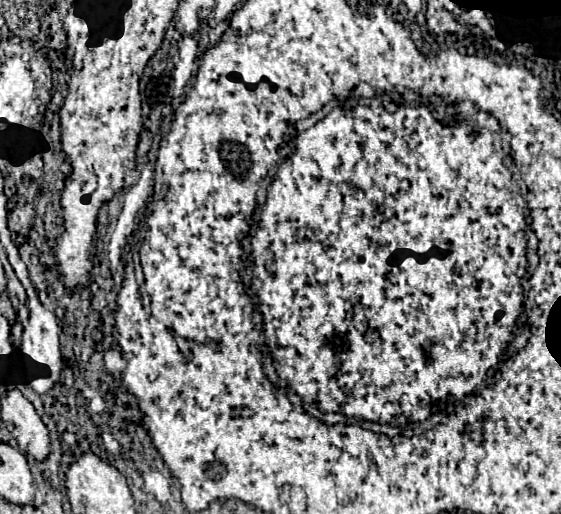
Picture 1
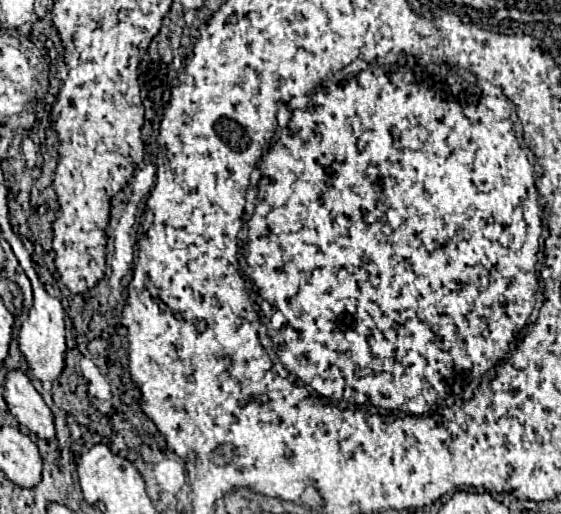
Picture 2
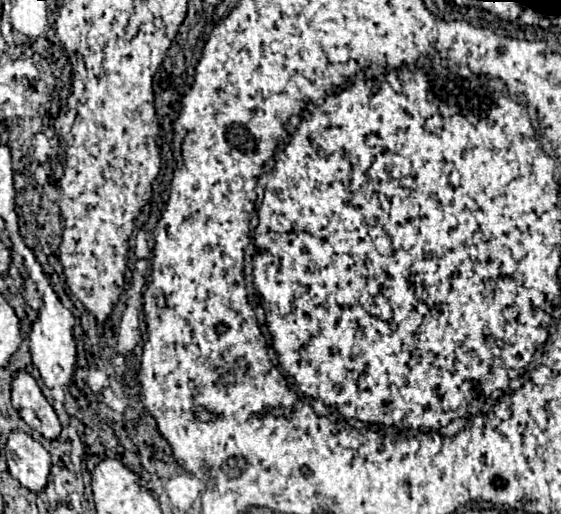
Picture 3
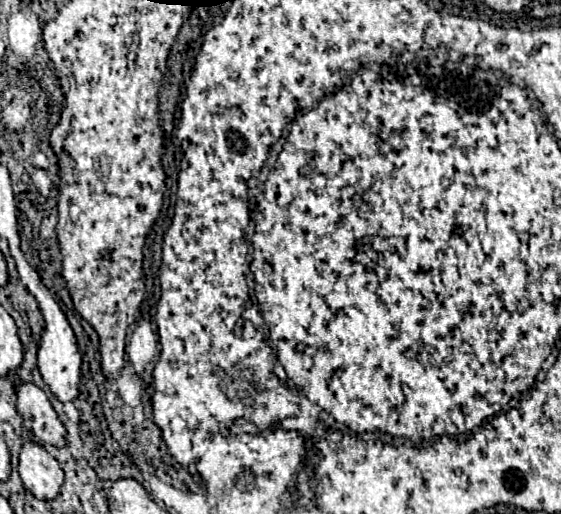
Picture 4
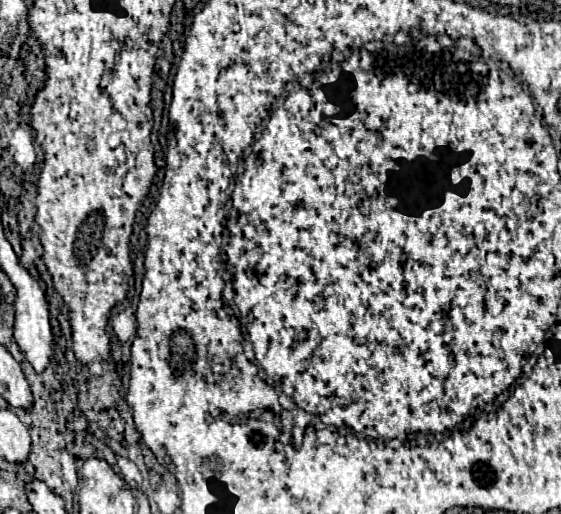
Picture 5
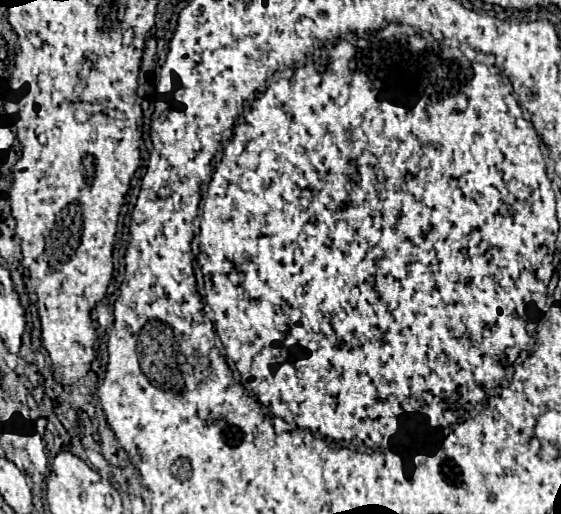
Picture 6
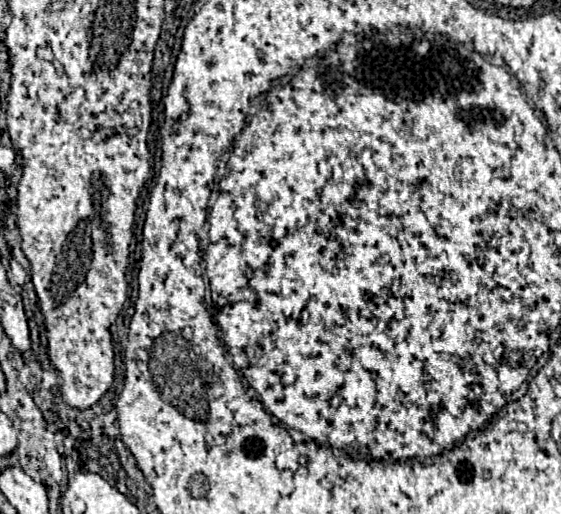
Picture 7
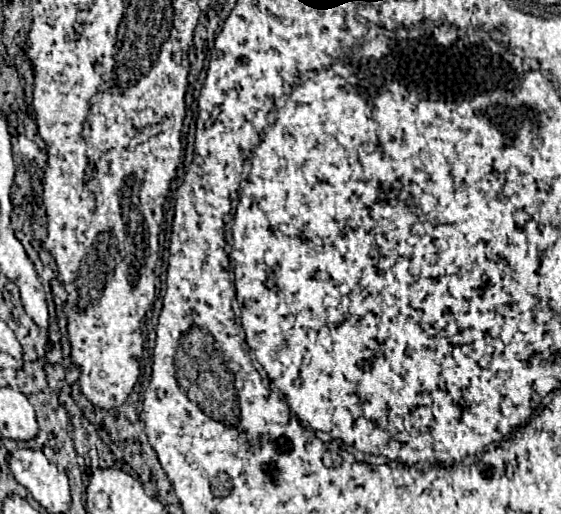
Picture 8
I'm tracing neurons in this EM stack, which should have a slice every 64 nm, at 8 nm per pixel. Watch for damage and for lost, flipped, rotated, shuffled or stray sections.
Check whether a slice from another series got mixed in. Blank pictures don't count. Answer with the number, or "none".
none

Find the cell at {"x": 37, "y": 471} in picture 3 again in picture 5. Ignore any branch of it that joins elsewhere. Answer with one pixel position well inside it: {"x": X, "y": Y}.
{"x": 9, "y": 437}

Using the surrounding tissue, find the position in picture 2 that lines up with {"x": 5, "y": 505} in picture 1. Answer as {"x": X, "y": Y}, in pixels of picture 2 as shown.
{"x": 17, "y": 494}

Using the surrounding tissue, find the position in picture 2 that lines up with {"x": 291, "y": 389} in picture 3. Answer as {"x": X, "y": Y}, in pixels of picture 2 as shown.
{"x": 278, "y": 380}

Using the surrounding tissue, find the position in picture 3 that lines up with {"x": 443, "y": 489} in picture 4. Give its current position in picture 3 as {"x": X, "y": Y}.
{"x": 427, "y": 489}

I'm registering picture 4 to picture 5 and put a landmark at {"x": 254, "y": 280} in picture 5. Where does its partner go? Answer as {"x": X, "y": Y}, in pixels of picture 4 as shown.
{"x": 274, "y": 297}

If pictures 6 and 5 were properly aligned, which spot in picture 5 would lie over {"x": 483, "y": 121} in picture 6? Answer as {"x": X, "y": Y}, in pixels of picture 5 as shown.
{"x": 501, "y": 119}

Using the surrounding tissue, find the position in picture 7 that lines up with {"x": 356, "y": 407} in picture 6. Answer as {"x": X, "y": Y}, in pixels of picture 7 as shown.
{"x": 372, "y": 413}

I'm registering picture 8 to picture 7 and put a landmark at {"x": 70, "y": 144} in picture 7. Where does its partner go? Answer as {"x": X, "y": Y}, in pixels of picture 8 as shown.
{"x": 101, "y": 136}

